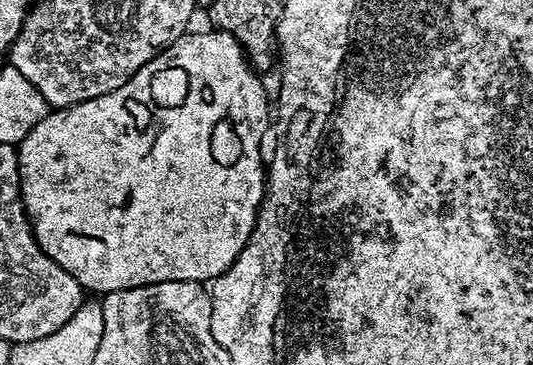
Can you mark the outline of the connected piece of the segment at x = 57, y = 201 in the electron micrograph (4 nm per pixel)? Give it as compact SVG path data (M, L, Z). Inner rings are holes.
M214 29L212 31L213 34L193 33L186 32L182 34L181 38L172 42L162 54L155 56L147 64L143 64L143 68L139 68L139 72L135 72L135 76L131 76L131 80L127 80L127 84L115 88L115 92L107 92L103 96L80 102L74 106L50 109L46 113L45 118L39 120L39 124L35 124L35 128L31 128L31 132L27 132L27 136L17 146L19 176L21 177L21 203L25 206L25 215L29 217L29 223L33 225L33 234L37 237L37 243L41 245L43 252L47 252L47 256L51 256L51 260L55 260L55 264L59 264L59 268L63 268L68 274L75 276L75 280L81 286L82 291L89 292L89 290L94 290L98 294L97 296L104 296L116 290L130 290L131 288L150 286L160 282L212 283L213 279L218 278L224 270L231 268L231 264L237 259L239 252L243 252L247 240L259 221L259 215L262 213L261 201L265 198L265 187L267 185L265 166L261 163L261 141L264 140L265 129L269 126L269 94L265 91L264 84L261 83L262 75L253 69L245 49L243 49L236 38L218 29Z

